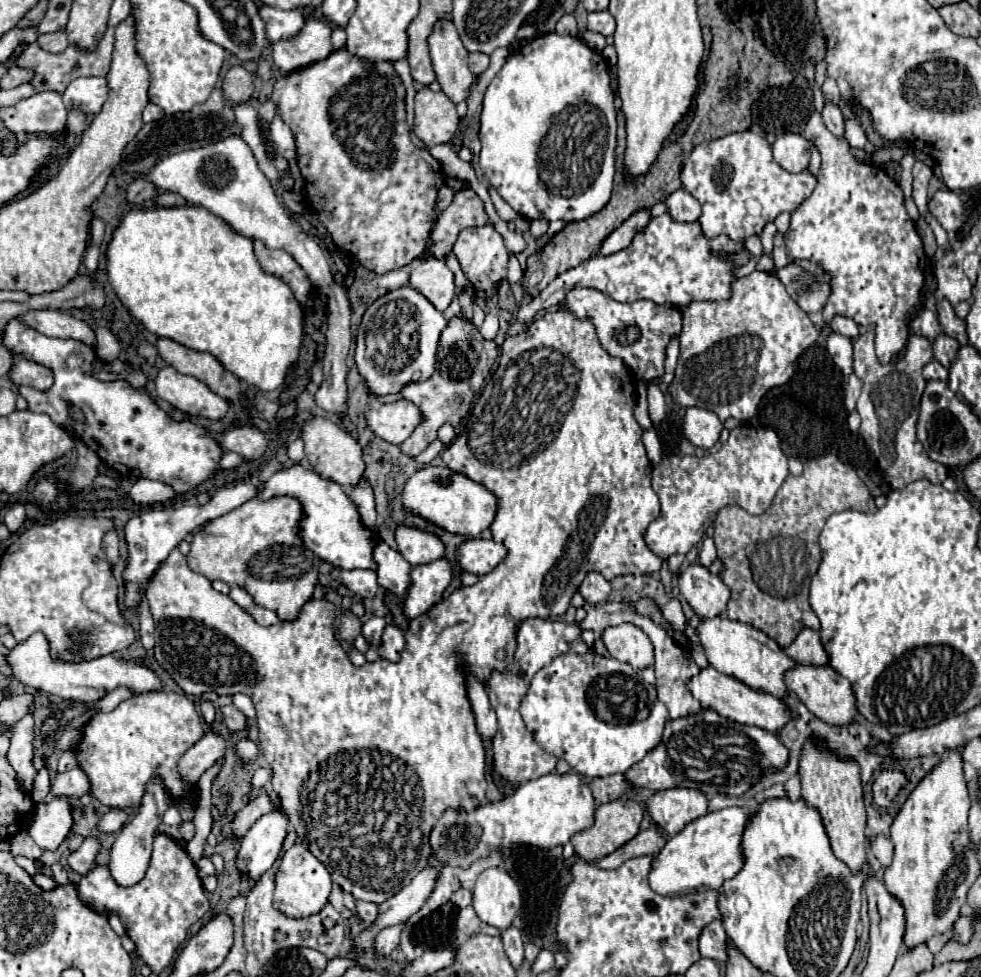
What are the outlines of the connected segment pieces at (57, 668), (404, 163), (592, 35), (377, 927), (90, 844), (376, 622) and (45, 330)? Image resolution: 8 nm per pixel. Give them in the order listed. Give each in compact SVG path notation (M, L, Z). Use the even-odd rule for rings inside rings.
M35 633L27 641L15 645L7 663L11 665L15 679L19 679L23 685L29 685L37 691L59 697L63 701L95 703L95 701L103 699L107 693L111 693L119 687L131 689L133 695L161 691L161 679L147 665L137 663L133 659L125 659L119 653L111 653L107 657L101 657L101 659L95 659L95 661L83 661L83 663L75 663L75 665L51 661L49 643L41 633Z
M339 49L339 51L333 51L327 59L323 61L317 61L313 65L307 65L303 69L297 69L293 73L287 73L283 75L277 83L275 83L275 89L273 89L273 97L271 97L277 105L279 105L279 115L283 119L285 125L289 125L293 137L295 137L295 149L297 149L297 155L295 155L295 161L297 161L297 167L301 171L301 177L305 181L305 195L307 199L311 201L313 209L317 211L317 219L319 223L327 229L327 233L331 235L333 243L343 249L345 253L353 255L359 265L363 265L365 269L377 273L377 275L385 275L389 271L395 271L395 269L401 269L405 267L407 263L411 263L413 259L421 257L425 253L425 247L427 247L427 239L429 239L429 231L433 227L433 219L435 219L435 203L437 203L437 191L443 187L445 183L445 173L441 169L441 163L427 151L423 149L417 149L413 143L411 143L411 137L409 137L409 127L407 127L407 121L405 121L405 87L401 83L401 79L395 75L393 71L393 65L389 61L379 61L379 63L373 63L373 61L365 61L365 59L359 59L357 55L351 55L347 49Z
M583 31L581 33L581 41L585 41L591 49L595 49L595 51L603 51L605 49L605 37L603 35L599 35L599 33L595 33L595 31Z
M425 867L409 885L405 885L397 895L389 897L383 905L379 905L379 921L369 929L361 931L361 935L355 939L355 945L365 951L373 945L375 935L389 925L397 925L407 921L411 915L415 915L429 895L435 891L439 881L439 869L437 867Z
M85 837L83 845L75 853L71 853L67 857L67 861L73 871L85 875L95 867L95 859L97 859L99 851L101 851L101 841L97 837Z
M371 617L371 619L363 625L363 637L367 639L369 645L379 645L385 627L387 627L387 621L385 621L383 617Z
M29 311L23 315L23 321L39 331L45 337L55 337L55 339L75 339L85 343L87 347L95 347L95 335L91 327L85 321L75 319L73 315L67 315L63 311Z

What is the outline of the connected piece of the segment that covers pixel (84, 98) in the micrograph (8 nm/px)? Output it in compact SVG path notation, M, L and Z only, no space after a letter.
M79 77L69 83L63 93L63 105L67 109L79 109L87 115L97 115L105 105L109 85L105 77Z

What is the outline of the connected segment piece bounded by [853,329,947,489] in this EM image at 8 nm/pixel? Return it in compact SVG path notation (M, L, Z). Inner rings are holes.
M867 329L853 343L853 349L855 349L853 371L863 381L861 397L857 401L857 411L861 415L859 435L865 439L867 447L875 455L883 471L883 477L891 485L891 489L901 489L919 479L927 479L935 485L941 485L947 479L947 467L931 461L923 445L915 437L915 425L919 419L919 403L921 403L921 395L927 383L921 371L927 363L935 359L933 345L925 337L911 335L907 341L905 353L897 361L889 365L881 365L875 357L873 339L875 339L873 329Z

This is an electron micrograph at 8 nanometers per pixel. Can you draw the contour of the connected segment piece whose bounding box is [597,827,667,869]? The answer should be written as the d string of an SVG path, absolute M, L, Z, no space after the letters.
M649 827L647 831L639 831L629 843L625 843L617 851L613 851L611 855L597 861L597 865L601 869L617 869L621 863L625 863L631 857L657 855L665 843L667 843L667 837L657 827Z

